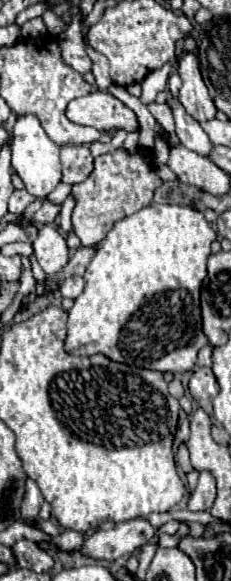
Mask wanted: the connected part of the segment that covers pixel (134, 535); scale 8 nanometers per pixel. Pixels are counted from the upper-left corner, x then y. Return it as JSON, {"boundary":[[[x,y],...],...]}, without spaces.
{"boundary":[[[134,518],[116,524],[110,530],[96,530],[82,546],[82,554],[98,560],[116,560],[132,554],[156,534],[146,518]]]}

